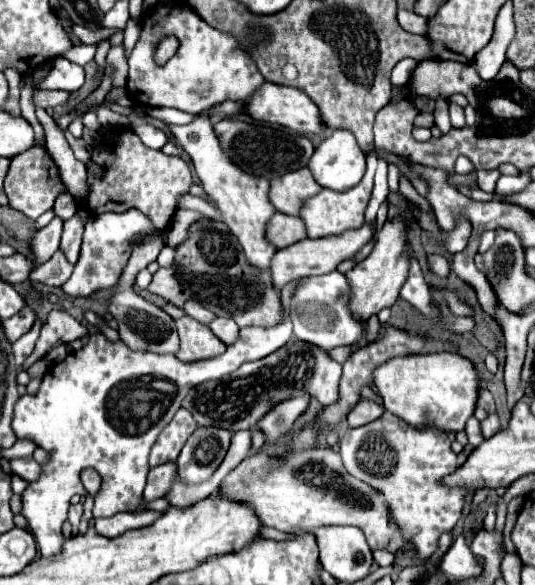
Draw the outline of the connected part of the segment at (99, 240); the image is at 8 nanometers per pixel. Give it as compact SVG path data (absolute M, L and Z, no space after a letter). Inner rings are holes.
M128 210L124 214L102 214L102 216L90 216L88 224L84 228L84 244L80 252L80 260L74 266L72 276L66 284L62 284L64 294L72 298L86 298L98 290L116 286L126 260L130 258L135 244L146 238L164 238L164 232L154 232L154 226L148 222L148 218L138 210Z

